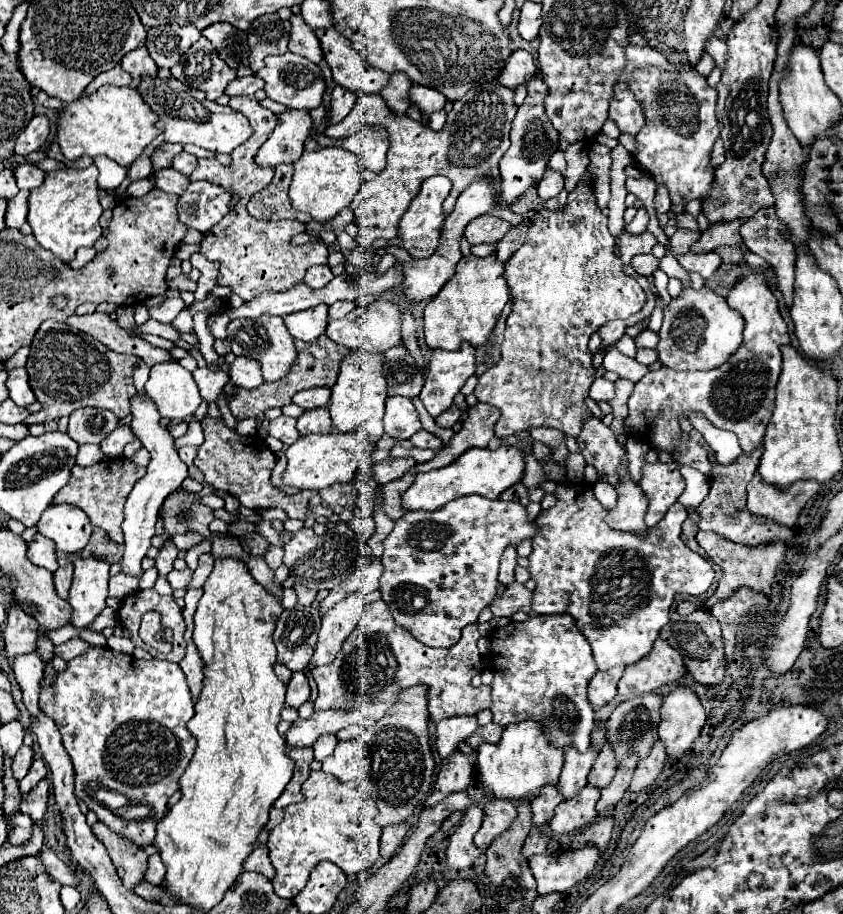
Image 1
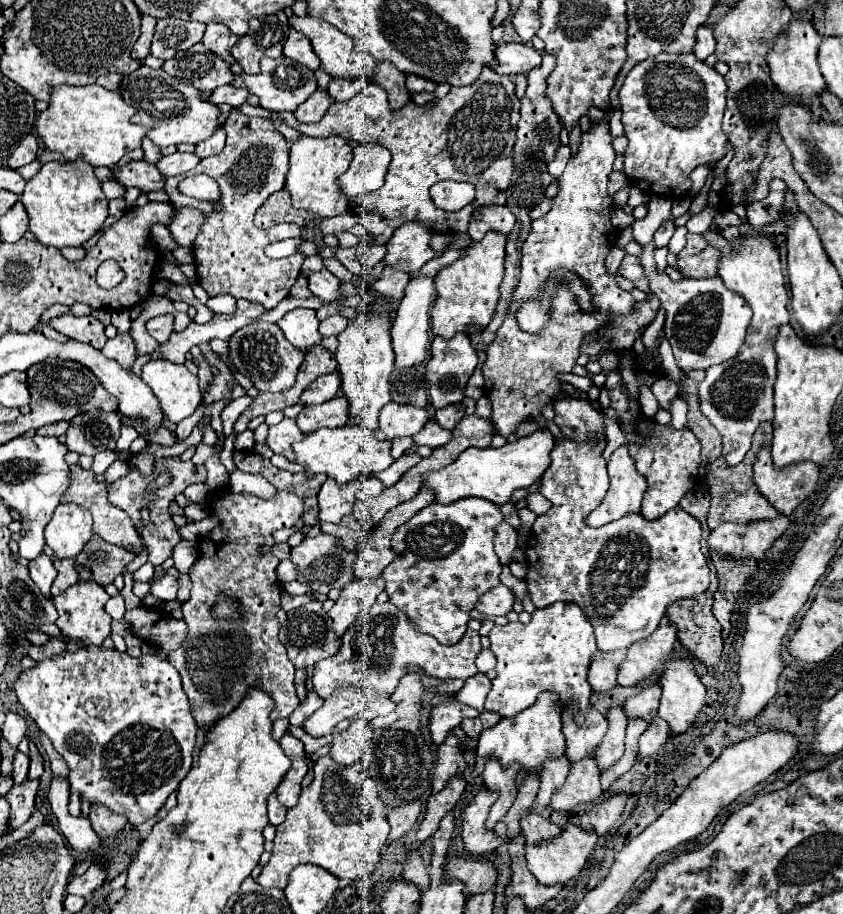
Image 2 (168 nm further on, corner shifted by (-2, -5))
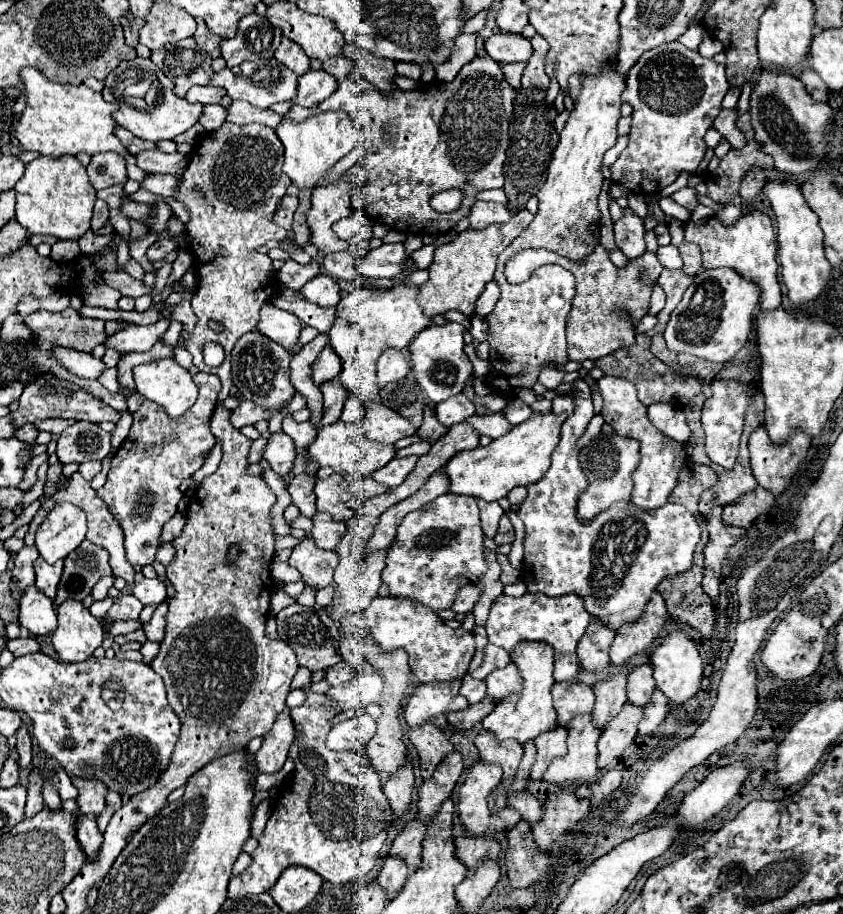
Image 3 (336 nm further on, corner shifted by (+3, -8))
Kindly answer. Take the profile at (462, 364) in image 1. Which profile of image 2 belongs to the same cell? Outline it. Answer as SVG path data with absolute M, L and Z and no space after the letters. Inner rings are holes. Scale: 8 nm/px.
M458 333L454 339L442 339L434 337L432 349L430 349L430 359L426 365L426 377L428 377L428 395L430 403L434 409L448 407L452 403L460 403L464 399L464 387L478 365L478 355L476 349L470 345L470 337L464 333Z

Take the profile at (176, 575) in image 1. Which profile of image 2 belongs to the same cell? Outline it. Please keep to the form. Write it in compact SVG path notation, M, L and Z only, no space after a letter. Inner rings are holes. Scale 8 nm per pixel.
M166 575L164 579L160 579L158 583L152 585L152 595L162 599L162 601L170 601L170 599L176 599L176 593L178 593L178 579L172 577L172 575Z

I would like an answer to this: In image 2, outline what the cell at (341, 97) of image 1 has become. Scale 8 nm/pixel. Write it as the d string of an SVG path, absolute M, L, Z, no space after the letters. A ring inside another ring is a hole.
M332 79L330 87L328 87L328 93L330 93L330 97L332 97L334 103L348 101L348 99L352 99L366 83L368 83L368 79Z

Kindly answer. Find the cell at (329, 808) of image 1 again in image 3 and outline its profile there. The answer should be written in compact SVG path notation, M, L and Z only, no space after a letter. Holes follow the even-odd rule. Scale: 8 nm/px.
M307 692L305 704L291 710L291 718L295 726L295 740L289 748L289 758L295 760L293 784L279 790L277 798L273 800L271 818L267 820L267 826L259 838L259 846L251 854L253 862L241 876L231 878L227 892L229 898L255 896L271 890L279 874L289 866L305 866L331 884L345 884L345 882L364 884L369 881L368 879L371 878L371 881L374 879L373 874L377 872L377 858L381 846L393 824L393 810L387 802L387 796L383 794L381 778L375 770L371 770L371 762L363 750L335 752L325 746L325 736L335 716L337 716L335 710L327 710L327 694L315 694L315 692Z

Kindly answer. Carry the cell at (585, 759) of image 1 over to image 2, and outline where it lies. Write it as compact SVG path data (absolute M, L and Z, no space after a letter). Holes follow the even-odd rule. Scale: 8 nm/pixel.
M590 709L586 715L586 721L582 727L578 727L572 719L572 715L564 715L564 737L566 737L566 757L570 763L578 763L580 759L594 755L596 747L602 743L604 733L608 729L606 717L602 717L598 711Z

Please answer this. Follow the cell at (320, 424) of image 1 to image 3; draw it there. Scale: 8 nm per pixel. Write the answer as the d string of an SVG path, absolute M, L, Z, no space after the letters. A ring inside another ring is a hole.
M331 380L323 386L319 386L321 392L323 392L323 398L325 398L325 412L323 412L323 420L321 424L327 426L327 424L333 424L339 420L341 416L341 410L343 410L343 402L347 400L347 390L343 390L343 384Z

